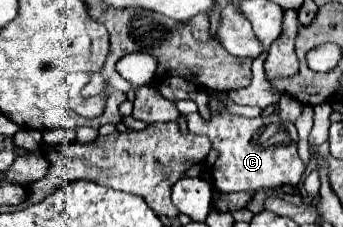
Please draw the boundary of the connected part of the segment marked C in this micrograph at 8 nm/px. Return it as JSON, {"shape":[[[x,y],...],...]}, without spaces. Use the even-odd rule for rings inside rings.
{"shape":[[[199,112],[187,116],[188,131],[194,134],[206,135],[210,138],[212,146],[220,152],[216,164],[212,166],[212,178],[214,186],[222,192],[256,192],[262,188],[278,188],[278,186],[298,186],[302,180],[306,166],[298,156],[298,132],[292,122],[282,120],[278,114],[266,116],[266,118],[244,118],[234,116],[228,112],[212,114],[210,120],[204,120]]]}

